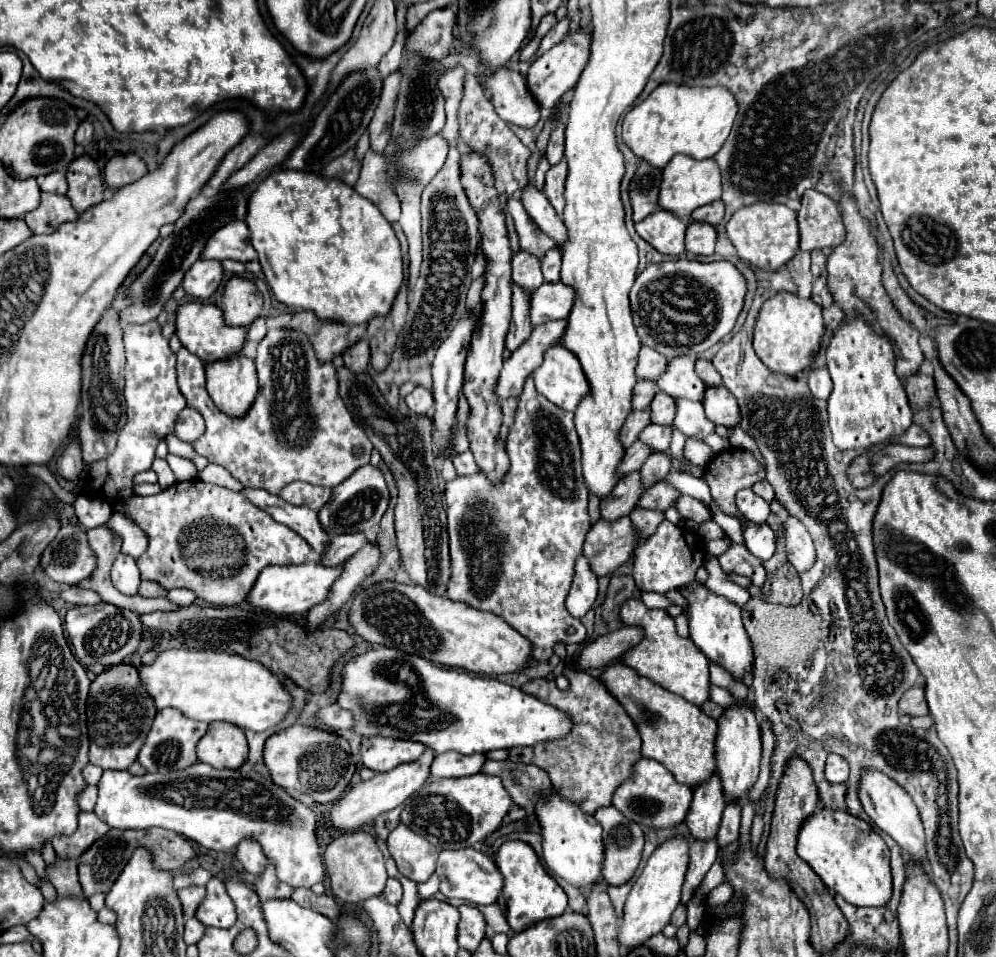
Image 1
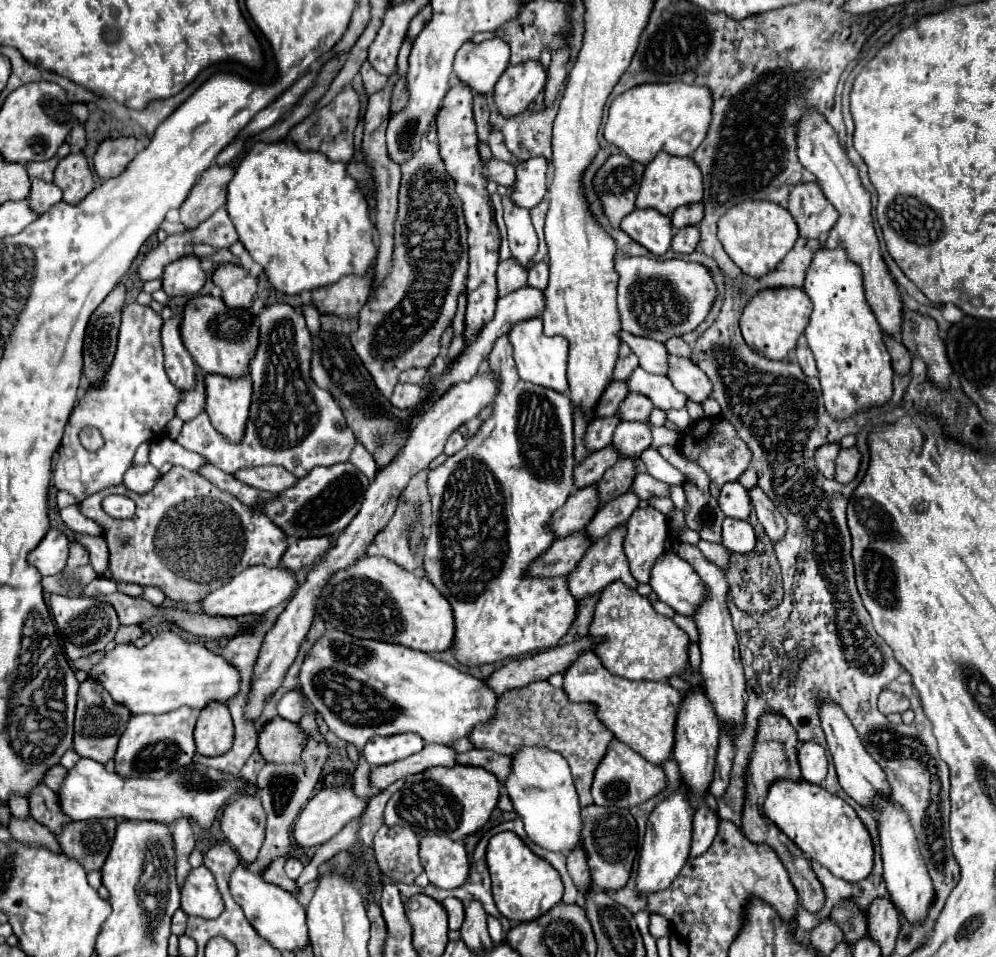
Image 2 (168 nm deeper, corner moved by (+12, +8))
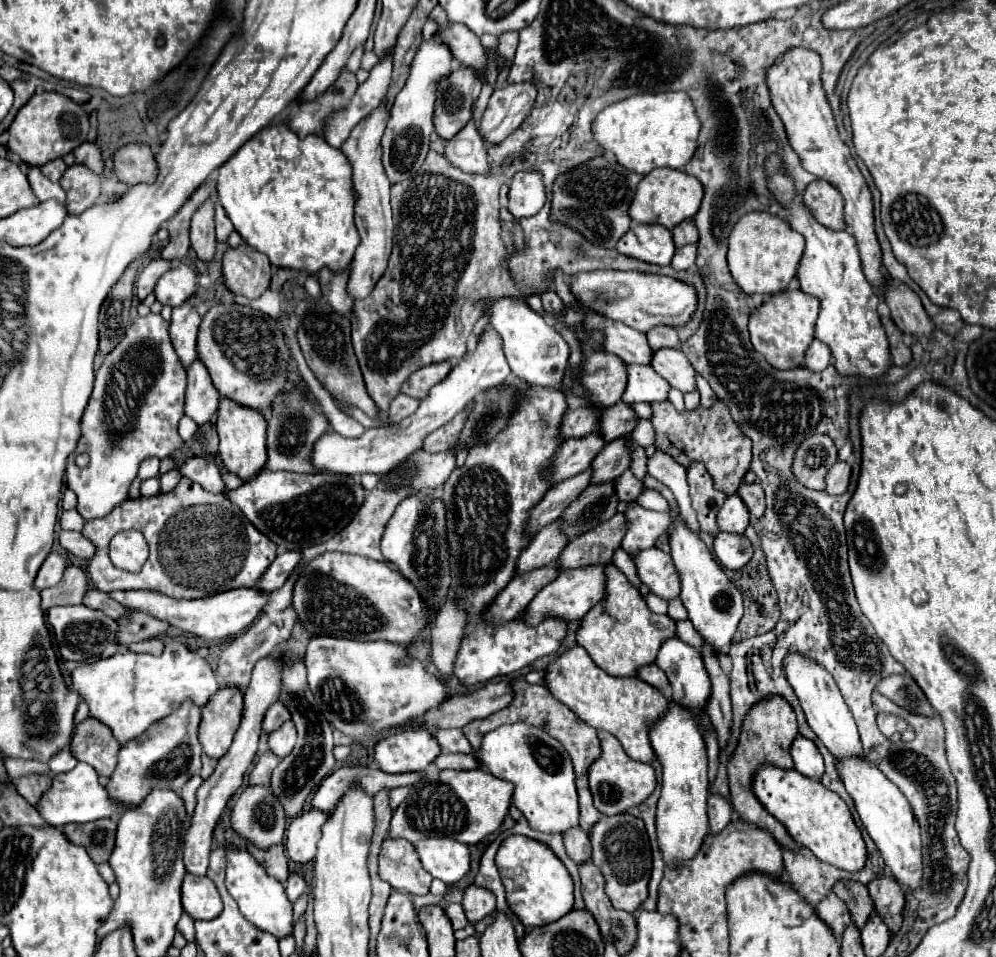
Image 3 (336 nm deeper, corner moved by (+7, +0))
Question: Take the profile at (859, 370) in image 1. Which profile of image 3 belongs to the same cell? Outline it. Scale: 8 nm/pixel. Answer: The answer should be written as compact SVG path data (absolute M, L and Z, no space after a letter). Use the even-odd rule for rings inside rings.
M770 157L766 161L766 173L770 191L794 213L794 217L788 221L790 227L802 233L806 239L806 249L800 259L796 277L804 293L820 299L820 315L816 321L814 337L828 345L836 373L840 377L876 379L886 375L892 367L892 361L888 339L876 313L876 305L880 299L862 273L854 237L848 231L830 231L814 221L810 211L796 201L794 183L782 171L782 163L778 157Z

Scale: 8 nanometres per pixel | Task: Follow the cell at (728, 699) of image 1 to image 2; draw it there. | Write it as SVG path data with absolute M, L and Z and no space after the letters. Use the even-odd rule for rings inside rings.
M691 641L691 643L689 643L689 665L694 673L699 672L700 662L701 653L699 645Z

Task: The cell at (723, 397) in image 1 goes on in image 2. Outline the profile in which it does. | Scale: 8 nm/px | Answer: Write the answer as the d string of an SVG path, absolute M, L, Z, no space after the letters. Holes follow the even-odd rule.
M669 355L669 373L667 377L673 381L675 389L681 391L685 397L701 403L711 395L711 385L705 373L685 357Z

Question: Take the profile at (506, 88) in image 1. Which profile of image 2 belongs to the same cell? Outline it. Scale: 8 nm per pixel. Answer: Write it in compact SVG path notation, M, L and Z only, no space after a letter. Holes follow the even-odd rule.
M495 37L489 41L481 41L481 43L467 41L465 45L461 45L461 49L455 55L455 67L453 69L455 69L457 77L461 81L465 81L473 91L491 95L497 79L501 77L501 73L507 65L509 65L509 45L501 37Z

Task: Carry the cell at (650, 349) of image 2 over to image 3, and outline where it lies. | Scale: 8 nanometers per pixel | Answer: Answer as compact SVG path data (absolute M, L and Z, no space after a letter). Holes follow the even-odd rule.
M594 311L588 313L588 329L600 329L606 333L604 351L622 357L626 363L650 365L654 351L650 349L644 333L638 333L618 321L610 321L608 317L596 315Z

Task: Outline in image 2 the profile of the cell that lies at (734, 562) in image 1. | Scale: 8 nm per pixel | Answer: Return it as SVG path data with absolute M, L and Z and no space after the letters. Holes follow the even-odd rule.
M691 481L683 483L683 491L689 507L685 511L685 525L689 529L695 529L701 535L701 539L709 543L721 543L721 523L725 515L721 513L717 499L701 491Z

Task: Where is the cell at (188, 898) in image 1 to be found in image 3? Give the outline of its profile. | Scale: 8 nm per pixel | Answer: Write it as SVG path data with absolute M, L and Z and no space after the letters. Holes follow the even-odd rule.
M196 775L196 777L190 779L190 781L182 787L182 791L180 791L180 797L182 797L182 801L184 801L184 807L186 807L188 817L192 817L192 813L194 813L194 807L196 807L196 791L198 791L200 785L202 785L202 777Z

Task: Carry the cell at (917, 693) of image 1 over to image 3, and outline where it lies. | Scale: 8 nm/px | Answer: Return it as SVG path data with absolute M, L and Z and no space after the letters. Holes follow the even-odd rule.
M878 713L878 729L886 735L886 737L890 737L890 735L894 735L894 733L898 733L898 731L904 731L908 725L906 725L906 721L904 719L900 719L900 717L896 717L896 715L888 715L888 713Z

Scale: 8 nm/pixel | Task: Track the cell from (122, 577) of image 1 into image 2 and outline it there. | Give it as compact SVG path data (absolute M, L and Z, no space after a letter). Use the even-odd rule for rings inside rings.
M75 533L75 541L79 545L83 545L83 549L87 549L89 553L89 561L93 565L93 569L97 571L97 575L101 577L109 577L109 551L107 545L101 537L95 535L85 535L85 533Z

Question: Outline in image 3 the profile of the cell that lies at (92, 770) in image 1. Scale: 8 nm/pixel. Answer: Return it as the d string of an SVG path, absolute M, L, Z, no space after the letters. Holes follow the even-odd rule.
M66 747L62 753L54 755L54 759L50 759L48 767L50 767L50 771L52 771L54 775L58 775L58 773L66 773L66 771L74 769L74 767L76 767L76 763L78 763L78 761L72 757L70 749Z

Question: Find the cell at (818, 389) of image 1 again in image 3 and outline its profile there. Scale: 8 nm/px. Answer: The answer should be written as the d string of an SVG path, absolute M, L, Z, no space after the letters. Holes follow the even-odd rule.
M818 339L812 341L812 345L806 351L804 357L804 367L808 367L814 373L824 371L830 365L830 349L826 349L826 345L822 345Z

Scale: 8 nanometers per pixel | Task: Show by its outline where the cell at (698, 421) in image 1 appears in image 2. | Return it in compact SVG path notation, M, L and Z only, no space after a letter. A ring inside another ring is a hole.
M637 367L631 377L627 379L627 389L633 393L643 393L645 397L651 399L651 403L663 411L667 409L681 409L685 407L687 397L679 393L673 383L665 375L653 375L647 373L645 369Z

